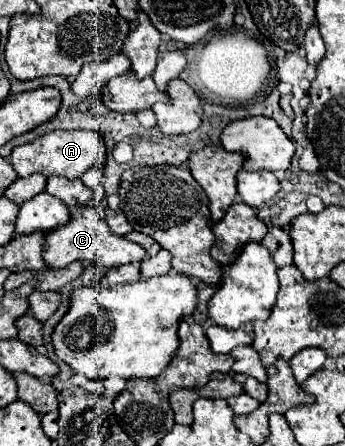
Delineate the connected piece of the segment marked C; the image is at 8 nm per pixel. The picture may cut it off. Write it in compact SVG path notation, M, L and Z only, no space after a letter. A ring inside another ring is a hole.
M82 207L80 211L72 213L72 221L56 231L46 233L46 241L44 241L44 249L42 249L42 257L46 261L48 267L52 269L62 269L66 265L70 265L72 261L82 261L82 263L94 263L106 269L112 269L106 273L106 283L108 285L120 285L120 283L136 283L142 279L140 275L140 267L136 267L148 253L128 241L126 237L118 237L110 231L108 223L98 215L98 211L94 207ZM126 263L134 263L134 265L126 265Z

